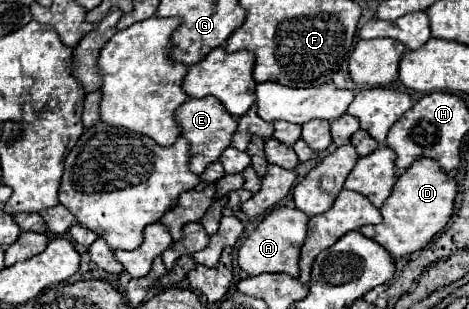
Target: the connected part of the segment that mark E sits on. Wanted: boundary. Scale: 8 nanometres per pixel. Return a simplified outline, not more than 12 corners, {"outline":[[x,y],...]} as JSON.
{"outline":[[216,97],[188,99],[174,113],[200,175],[236,129]]}

